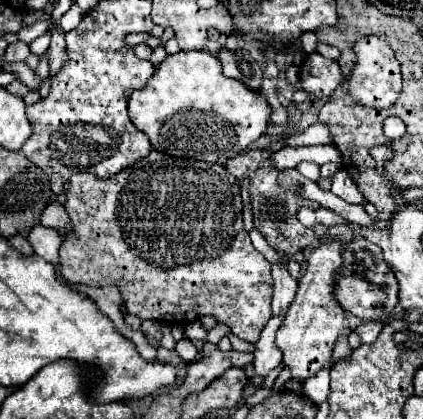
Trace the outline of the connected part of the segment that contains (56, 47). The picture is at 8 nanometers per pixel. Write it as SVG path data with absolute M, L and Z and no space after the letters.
M58 26L52 28L52 42L50 42L44 58L50 64L50 76L58 74L58 70L62 70L62 66L66 64L66 40Z

